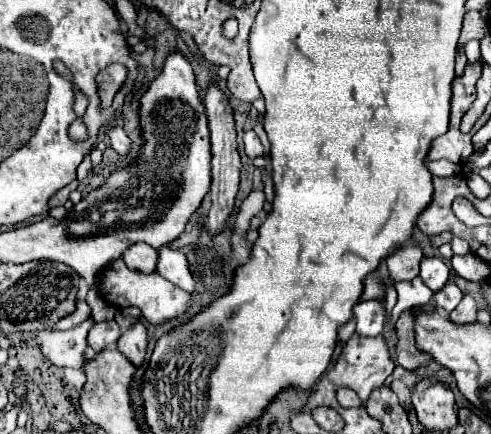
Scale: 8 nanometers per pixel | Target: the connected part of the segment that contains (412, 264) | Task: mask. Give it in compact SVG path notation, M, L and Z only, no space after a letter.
M404 245L400 249L396 249L388 259L386 259L386 265L388 265L388 271L390 271L390 277L394 281L410 281L418 275L418 269L420 269L420 259L422 259L422 249L416 247L416 245Z

